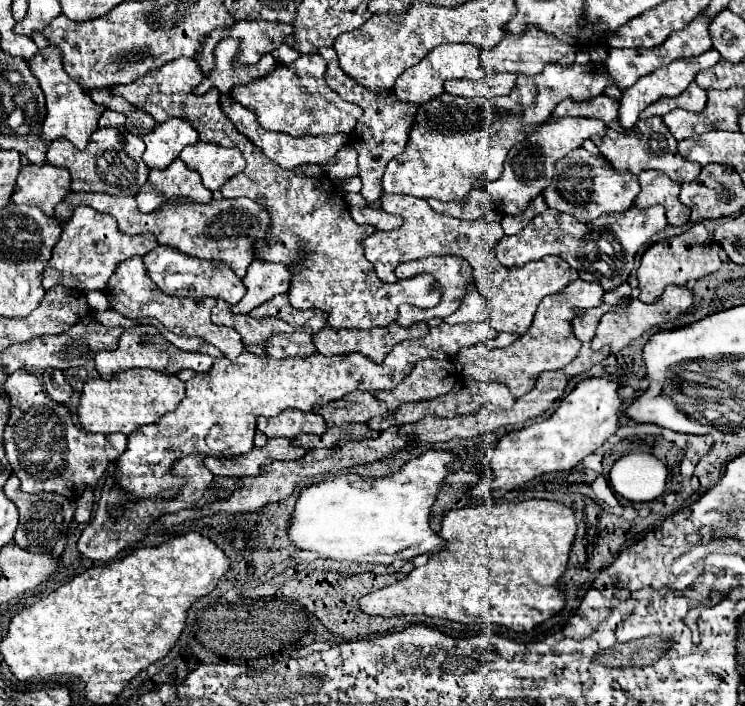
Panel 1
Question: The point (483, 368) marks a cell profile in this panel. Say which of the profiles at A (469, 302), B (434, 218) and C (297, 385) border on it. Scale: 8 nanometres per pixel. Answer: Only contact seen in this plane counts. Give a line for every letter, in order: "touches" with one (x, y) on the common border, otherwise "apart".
A: apart
B: touches (546, 297)
C: touches (466, 347)

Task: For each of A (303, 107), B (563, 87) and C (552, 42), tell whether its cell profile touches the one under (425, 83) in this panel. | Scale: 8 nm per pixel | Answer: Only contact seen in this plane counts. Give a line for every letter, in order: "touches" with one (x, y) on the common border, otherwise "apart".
A: apart
B: touches (429, 100)
C: touches (482, 63)

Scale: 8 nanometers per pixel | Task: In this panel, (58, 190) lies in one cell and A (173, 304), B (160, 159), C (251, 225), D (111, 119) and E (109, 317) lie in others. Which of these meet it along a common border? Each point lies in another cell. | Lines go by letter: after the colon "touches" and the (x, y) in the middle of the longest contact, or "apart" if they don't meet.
A: apart
B: apart
C: touches (58, 206)
D: apart
E: apart

